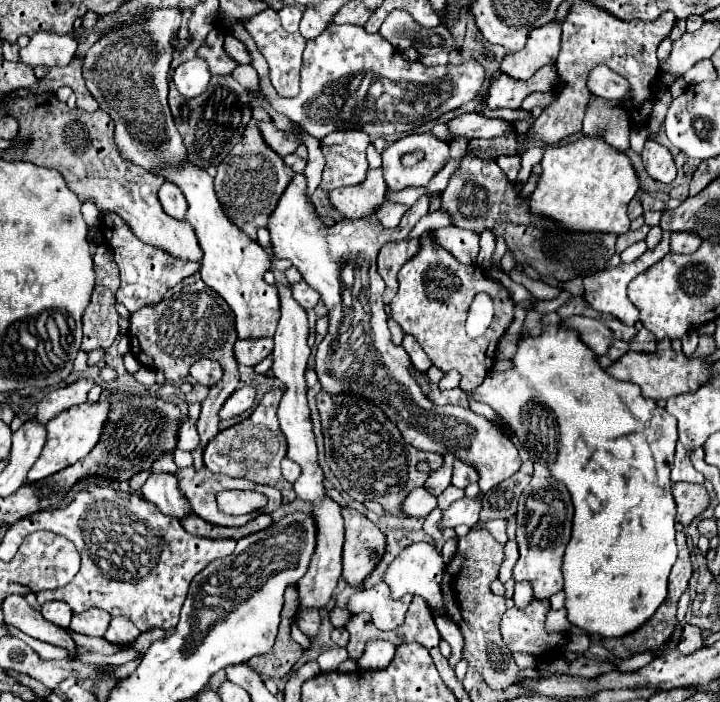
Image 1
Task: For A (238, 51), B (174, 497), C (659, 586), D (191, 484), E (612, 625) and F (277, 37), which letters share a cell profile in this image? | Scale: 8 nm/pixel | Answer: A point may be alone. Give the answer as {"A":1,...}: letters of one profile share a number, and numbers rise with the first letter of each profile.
{"A":1,"B":2,"C":3,"D":4,"E":3,"F":5}

